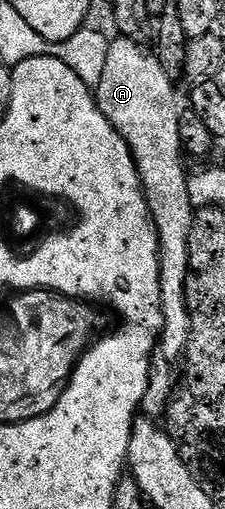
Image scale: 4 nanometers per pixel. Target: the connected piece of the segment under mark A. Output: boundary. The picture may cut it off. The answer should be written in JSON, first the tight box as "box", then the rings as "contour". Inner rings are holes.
{"box":[96,37,196,361],"contour":[[[118,37],[110,44],[108,65],[104,65],[104,77],[100,77],[100,85],[96,89],[100,113],[104,113],[120,137],[124,137],[136,161],[150,215],[154,218],[154,228],[158,230],[160,303],[164,325],[157,350],[171,361],[181,360],[185,356],[192,329],[192,317],[186,300],[186,282],[190,276],[188,241],[192,237],[196,214],[192,197],[188,197],[188,185],[192,179],[186,176],[187,160],[180,141],[183,108],[178,107],[174,83],[172,76],[164,73],[153,50],[131,39]]]}

